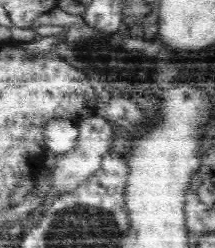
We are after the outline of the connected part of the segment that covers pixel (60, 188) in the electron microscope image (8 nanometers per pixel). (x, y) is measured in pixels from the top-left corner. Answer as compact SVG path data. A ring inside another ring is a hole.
M96 114L77 124L79 134L77 146L56 157L56 165L51 170L52 185L48 190L49 198L59 198L62 194L75 190L86 178L89 178L100 166L102 156L111 148L113 137L109 120Z

